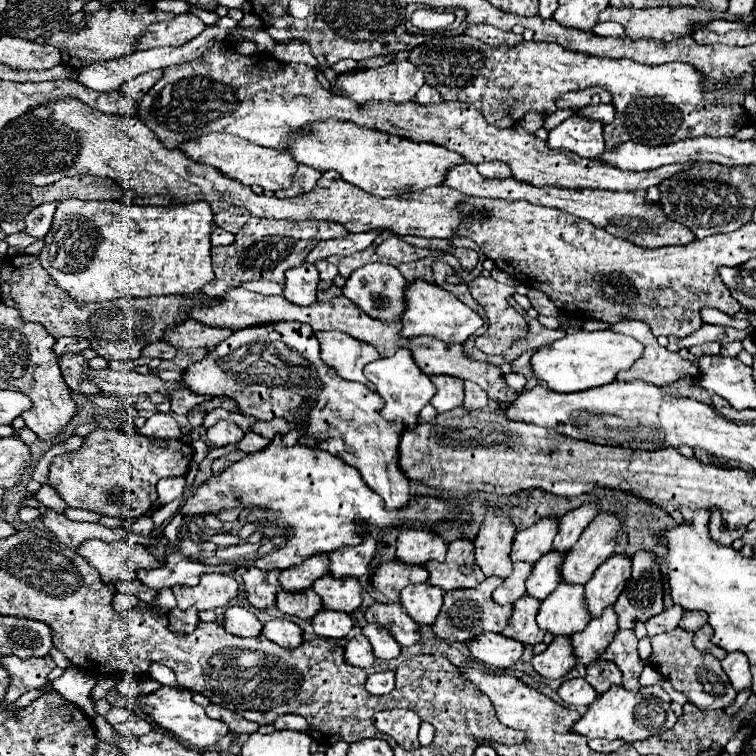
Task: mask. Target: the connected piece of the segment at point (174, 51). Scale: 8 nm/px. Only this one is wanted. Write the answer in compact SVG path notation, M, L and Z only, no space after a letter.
M224 16L218 20L216 26L208 26L200 36L192 38L188 44L180 46L180 48L156 48L156 50L144 50L144 52L130 52L120 60L104 60L104 62L96 62L90 66L84 66L76 70L76 82L100 90L100 92L110 92L114 88L120 88L120 84L136 78L138 74L156 70L156 68L166 68L166 66L174 66L174 64L184 64L190 60L196 60L202 56L202 52L208 48L208 44L214 44L214 40L224 40L228 36L228 30L232 30L238 22L232 20L230 16Z

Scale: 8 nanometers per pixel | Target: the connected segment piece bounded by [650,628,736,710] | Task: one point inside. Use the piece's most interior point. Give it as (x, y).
(698, 676)

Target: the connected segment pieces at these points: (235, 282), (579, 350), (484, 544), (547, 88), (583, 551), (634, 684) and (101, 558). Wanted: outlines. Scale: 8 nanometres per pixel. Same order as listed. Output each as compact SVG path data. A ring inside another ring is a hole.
M248 220L240 232L236 232L236 240L230 246L212 248L212 268L216 272L216 280L206 284L202 288L202 294L206 296L222 296L230 288L238 288L244 282L250 280L272 280L284 284L284 272L288 268L300 266L308 252L320 242L330 238L346 236L344 228L340 224L332 224L326 220L304 220L304 222L292 222L292 220Z
M612 330L606 332L568 332L564 338L536 350L532 356L534 374L544 380L554 392L582 392L588 388L604 386L616 380L620 370L628 370L644 352L644 346L632 336L618 334Z
M490 512L488 518L484 520L476 540L474 540L474 556L476 556L476 566L484 572L486 578L496 576L496 578L506 578L512 572L512 562L508 560L512 542L514 542L516 526L504 516L504 514L494 514Z
M436 34L422 46L414 48L408 60L424 72L426 82L432 84L444 100L460 100L476 106L484 120L498 128L516 126L530 110L536 110L542 116L556 112L556 96L570 90L592 86L606 88L612 94L612 106L616 112L614 124L604 126L604 142L608 150L624 142L662 146L684 140L686 136L734 136L748 124L748 112L740 104L706 100L702 74L686 62L650 66L634 60L612 60L572 52L548 42L522 42L514 48L492 48L466 34Z
M598 514L580 536L576 546L566 554L562 564L562 580L566 584L586 584L594 570L612 556L620 522L612 514Z
M620 630L598 662L614 662L624 674L624 688L630 692L640 690L638 676L642 672L642 660L638 656L638 638L634 632Z
M86 540L78 548L78 554L100 572L104 582L128 582L134 580L142 568L152 570L162 566L162 562L140 544L108 544L102 540Z

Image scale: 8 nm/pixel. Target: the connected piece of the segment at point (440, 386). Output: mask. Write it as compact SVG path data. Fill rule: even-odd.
M432 376L432 384L436 386L436 396L432 398L432 406L438 412L448 412L462 406L464 400L464 382L450 376Z

